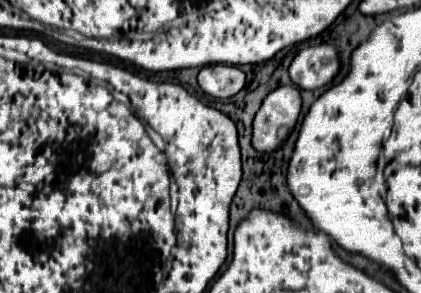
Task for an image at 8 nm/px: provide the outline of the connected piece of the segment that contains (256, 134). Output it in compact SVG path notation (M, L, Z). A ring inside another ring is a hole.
M296 86L272 90L252 122L252 146L258 152L278 150L294 130L302 112L302 96Z

